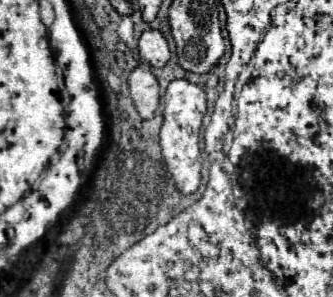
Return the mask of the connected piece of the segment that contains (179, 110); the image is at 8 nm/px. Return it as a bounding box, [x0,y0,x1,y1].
[159,79,207,195]

